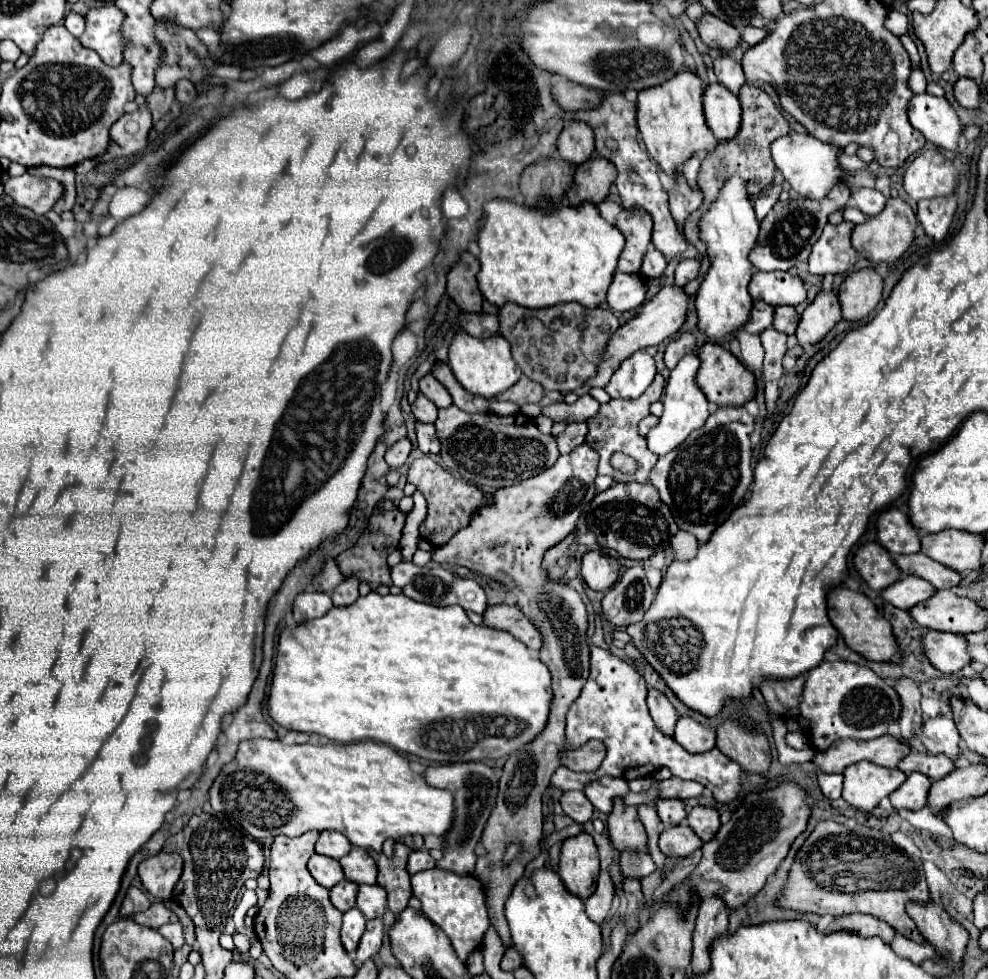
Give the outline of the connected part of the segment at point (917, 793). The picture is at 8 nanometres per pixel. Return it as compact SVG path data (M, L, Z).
M911 772L907 780L897 788L889 800L895 810L921 810L927 804L927 794L931 788L931 778L923 776L921 772Z

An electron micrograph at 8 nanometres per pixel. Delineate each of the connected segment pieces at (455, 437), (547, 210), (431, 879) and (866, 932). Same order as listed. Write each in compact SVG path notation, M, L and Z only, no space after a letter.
M451 404L449 408L439 410L435 430L441 442L439 458L443 462L443 468L455 474L457 478L463 478L487 490L517 484L521 480L537 476L539 472L551 468L561 456L555 438L541 436L535 422L525 414L469 414Z
M493 198L483 206L485 218L479 226L479 264L481 270L477 274L481 294L501 306L503 302L517 302L527 308L547 308L559 302L579 302L587 308L595 308L605 302L607 288L611 284L617 258L623 250L623 234L603 220L595 204L583 202L579 206L569 206L565 202L555 202L543 198L537 202L535 208L525 204L507 200L507 198Z
M433 868L413 874L411 886L413 886L413 894L421 900L423 914L449 936L457 958L465 962L467 956L481 946L483 934L489 928L483 884L475 876L461 876L451 870Z
M847 914L841 918L835 918L829 926L827 932L855 932L859 936L879 936L885 944L889 944L895 936L895 930L889 928L887 922L869 916L869 914Z

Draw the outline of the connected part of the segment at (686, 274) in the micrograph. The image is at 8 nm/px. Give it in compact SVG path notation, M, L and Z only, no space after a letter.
M699 258L695 260L681 260L677 270L675 270L675 284L683 288L687 282L695 280L699 274Z

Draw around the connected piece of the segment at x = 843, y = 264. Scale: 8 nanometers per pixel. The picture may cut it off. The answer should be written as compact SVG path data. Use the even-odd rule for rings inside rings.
M841 222L841 224L827 224L821 238L813 244L811 254L809 254L809 272L815 276L825 276L825 274L843 274L847 272L855 262L857 262L857 252L853 250L849 238L851 238L851 222Z

